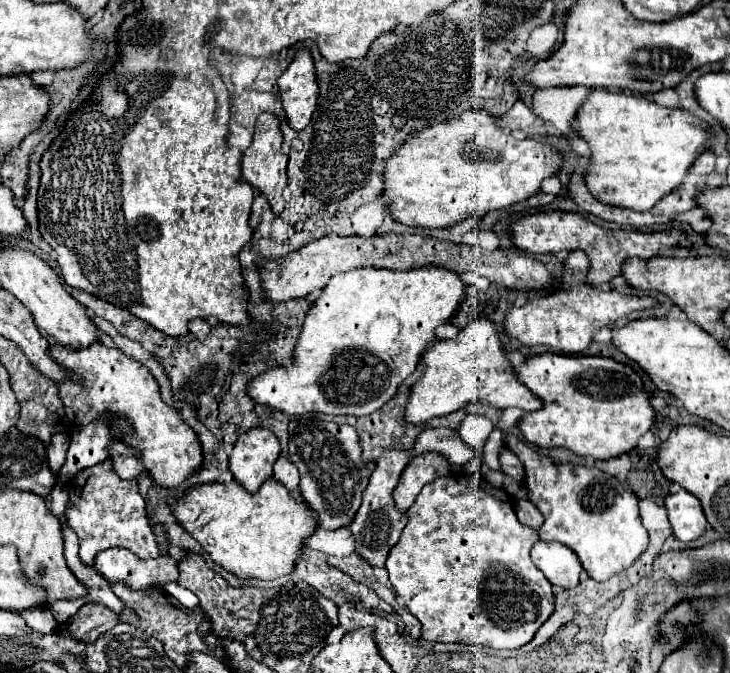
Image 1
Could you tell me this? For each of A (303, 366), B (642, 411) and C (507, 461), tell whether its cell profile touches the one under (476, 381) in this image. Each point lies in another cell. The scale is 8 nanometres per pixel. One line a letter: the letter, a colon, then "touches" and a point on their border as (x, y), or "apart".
A: touches (425, 350)
B: touches (527, 389)
C: apart

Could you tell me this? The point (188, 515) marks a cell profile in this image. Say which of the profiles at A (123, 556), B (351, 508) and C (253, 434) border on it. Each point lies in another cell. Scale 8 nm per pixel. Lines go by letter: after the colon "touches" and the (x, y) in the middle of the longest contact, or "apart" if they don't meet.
A: apart
B: touches (313, 511)
C: touches (246, 489)

